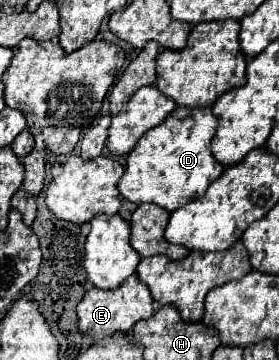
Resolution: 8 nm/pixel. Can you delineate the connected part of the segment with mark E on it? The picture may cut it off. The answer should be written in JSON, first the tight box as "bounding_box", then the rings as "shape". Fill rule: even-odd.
{"bounding_box":[77,275,155,341],"shape":[[[131,275],[123,285],[111,293],[103,293],[101,289],[89,289],[81,303],[77,305],[77,329],[83,335],[91,335],[93,341],[107,341],[115,333],[129,333],[133,325],[141,319],[149,319],[155,313],[155,301],[151,301],[151,295],[147,293],[147,287]]]}

